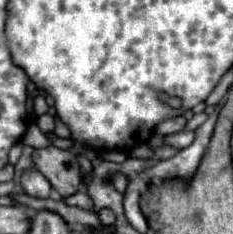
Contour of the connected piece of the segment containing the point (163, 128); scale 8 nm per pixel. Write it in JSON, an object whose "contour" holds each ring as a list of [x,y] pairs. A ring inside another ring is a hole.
{"contour":[[[179,115],[179,117],[173,117],[173,119],[167,119],[167,121],[161,121],[159,125],[157,125],[157,133],[159,135],[171,135],[171,133],[177,133],[177,131],[181,131],[183,127],[185,127],[185,117],[183,115]]]}

